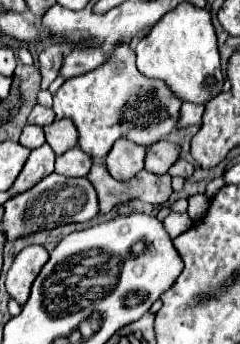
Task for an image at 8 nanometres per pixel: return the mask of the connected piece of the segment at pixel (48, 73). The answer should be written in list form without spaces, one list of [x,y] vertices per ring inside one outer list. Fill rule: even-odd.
[[[58,45],[46,47],[40,53],[38,63],[40,63],[40,75],[42,75],[40,89],[48,89],[48,85],[58,77],[58,69],[62,65],[62,53],[58,53]]]

